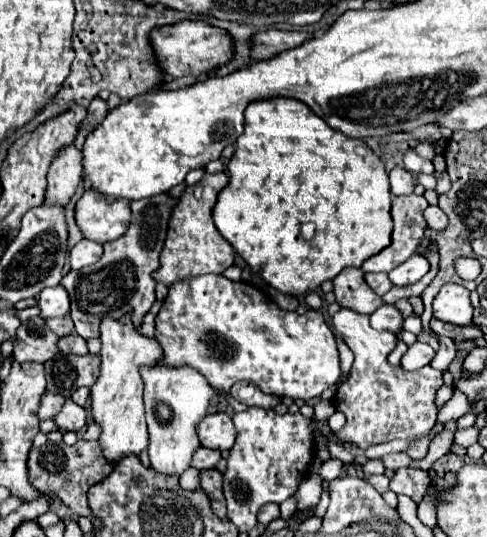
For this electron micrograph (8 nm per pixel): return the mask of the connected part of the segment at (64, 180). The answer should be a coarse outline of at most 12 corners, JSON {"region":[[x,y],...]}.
{"region":[[63,147],[47,171],[49,203],[69,203],[81,181],[81,151]]}

